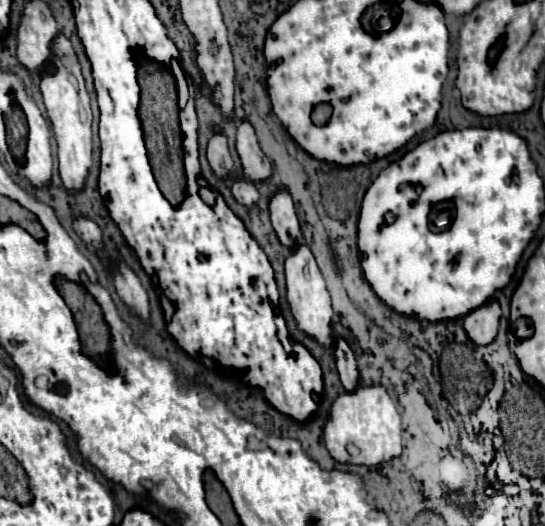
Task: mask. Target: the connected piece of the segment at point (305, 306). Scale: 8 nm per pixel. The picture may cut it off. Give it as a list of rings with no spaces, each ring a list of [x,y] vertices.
[[[303,243],[285,259],[285,277],[287,277],[287,301],[289,301],[289,307],[295,317],[297,327],[305,335],[313,337],[321,347],[333,349],[335,335],[333,335],[333,323],[331,323],[331,319],[333,319],[331,297],[325,287],[323,275],[315,263],[313,253]]]

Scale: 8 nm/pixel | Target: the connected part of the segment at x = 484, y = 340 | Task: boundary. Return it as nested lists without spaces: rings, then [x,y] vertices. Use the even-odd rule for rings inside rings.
[[[489,301],[479,309],[471,311],[463,323],[469,339],[481,347],[493,343],[499,327],[499,317],[501,317],[501,307],[497,301]]]

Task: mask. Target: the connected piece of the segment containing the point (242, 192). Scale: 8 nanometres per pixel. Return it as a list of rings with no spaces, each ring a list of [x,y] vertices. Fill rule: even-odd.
[[[237,181],[233,183],[231,187],[231,193],[233,197],[237,199],[237,203],[245,205],[245,207],[251,207],[259,201],[259,193],[257,193],[257,187],[253,183],[247,183],[247,181]]]

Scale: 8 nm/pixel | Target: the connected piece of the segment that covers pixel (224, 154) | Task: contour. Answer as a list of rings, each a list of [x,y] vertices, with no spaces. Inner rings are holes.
[[[213,135],[209,139],[209,147],[207,147],[207,161],[213,169],[215,175],[219,175],[221,179],[229,177],[229,171],[233,167],[229,149],[227,149],[227,139],[225,135]]]

